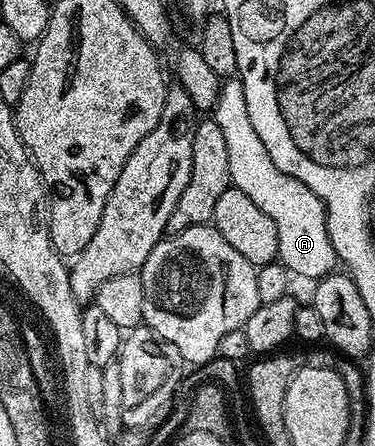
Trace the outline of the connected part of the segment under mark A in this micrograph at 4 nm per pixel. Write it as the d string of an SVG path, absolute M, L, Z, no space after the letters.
M238 76L226 78L220 84L213 119L217 127L221 127L221 135L225 135L232 186L245 191L245 195L249 195L249 199L253 199L253 203L257 203L257 207L261 207L261 211L265 211L265 215L273 219L273 227L277 227L278 260L296 278L326 277L336 268L337 258L329 239L327 212L323 201L317 199L317 195L313 195L313 191L309 191L305 183L281 172L273 159L269 159L265 143L257 139L257 131L253 131L253 123L249 123L249 107L245 107L245 91Z

